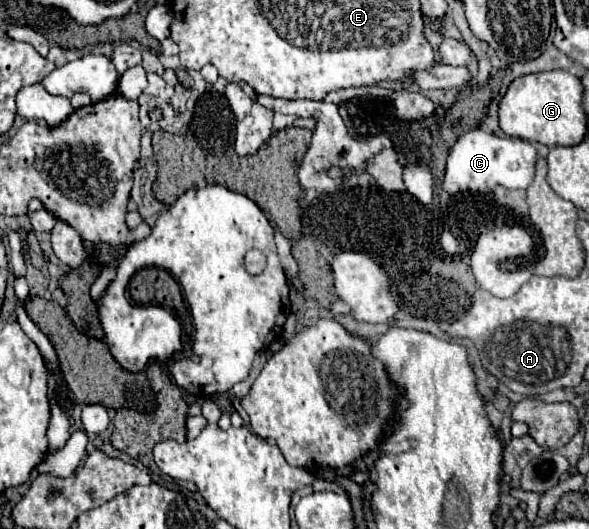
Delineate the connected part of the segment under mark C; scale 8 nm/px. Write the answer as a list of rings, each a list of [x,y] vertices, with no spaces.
[[[482,128],[462,134],[450,148],[446,162],[446,176],[442,188],[446,192],[460,190],[494,190],[498,184],[510,190],[528,188],[536,170],[536,148],[520,138],[500,138],[486,134]]]

